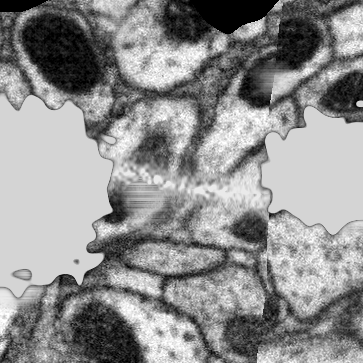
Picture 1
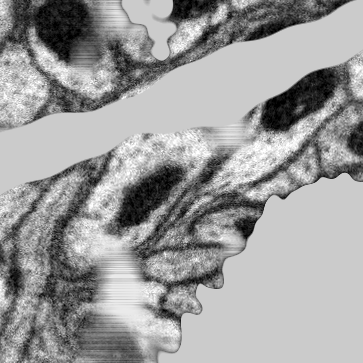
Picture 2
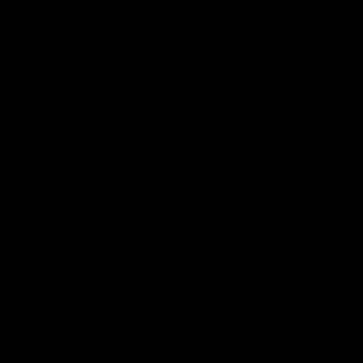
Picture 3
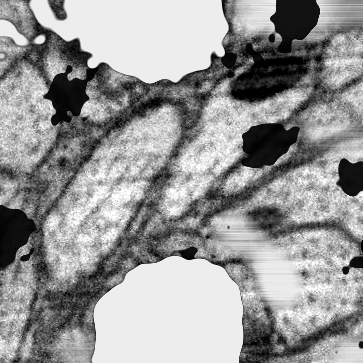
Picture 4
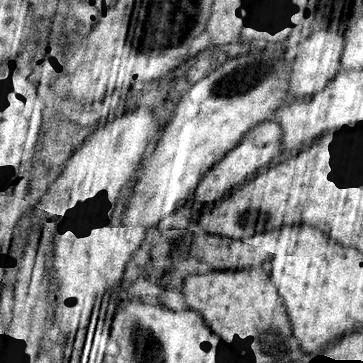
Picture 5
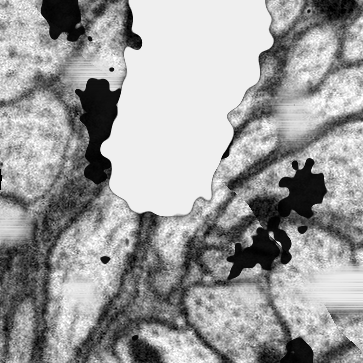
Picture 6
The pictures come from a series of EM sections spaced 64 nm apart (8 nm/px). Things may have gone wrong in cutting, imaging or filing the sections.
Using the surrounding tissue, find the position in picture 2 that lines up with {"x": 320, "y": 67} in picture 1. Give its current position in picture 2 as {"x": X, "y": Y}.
{"x": 342, "y": 104}

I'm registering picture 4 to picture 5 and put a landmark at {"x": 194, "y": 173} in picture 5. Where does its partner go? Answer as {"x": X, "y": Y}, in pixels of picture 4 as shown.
{"x": 212, "y": 175}

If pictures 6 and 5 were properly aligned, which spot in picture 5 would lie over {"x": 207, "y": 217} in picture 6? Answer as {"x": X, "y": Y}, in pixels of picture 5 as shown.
{"x": 176, "y": 202}

